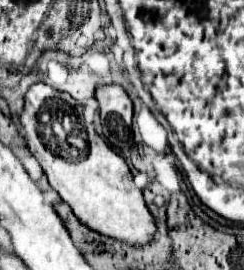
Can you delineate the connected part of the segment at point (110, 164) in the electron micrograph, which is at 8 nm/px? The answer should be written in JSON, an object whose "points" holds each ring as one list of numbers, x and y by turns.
{"points":[[44,82,32,84,24,96,20,128,24,130,26,146,40,162,48,184,72,208,82,224,104,236,126,240,136,246,154,238,154,218,144,204,142,190,132,182,126,160,96,134,94,126,84,120,82,108,76,106,68,94,58,92]]}

